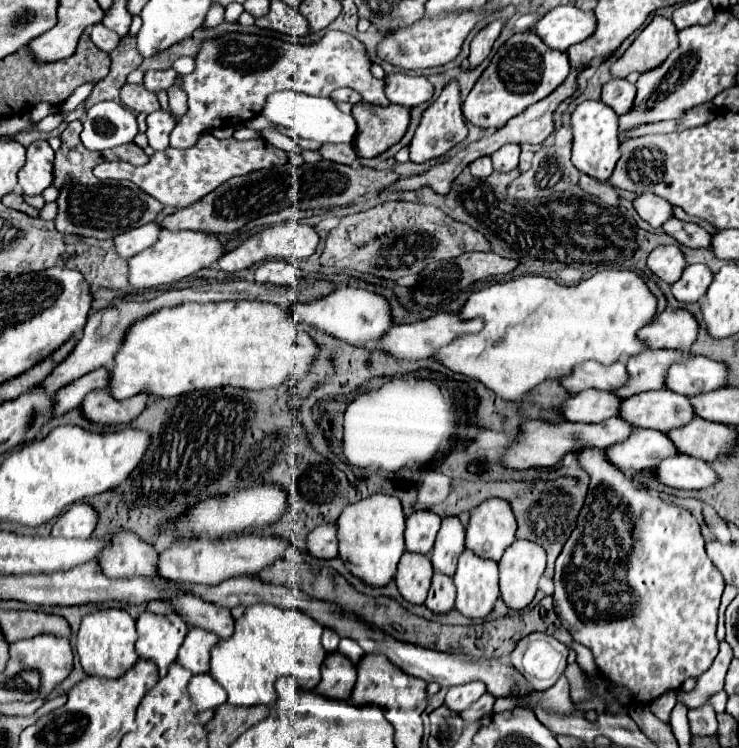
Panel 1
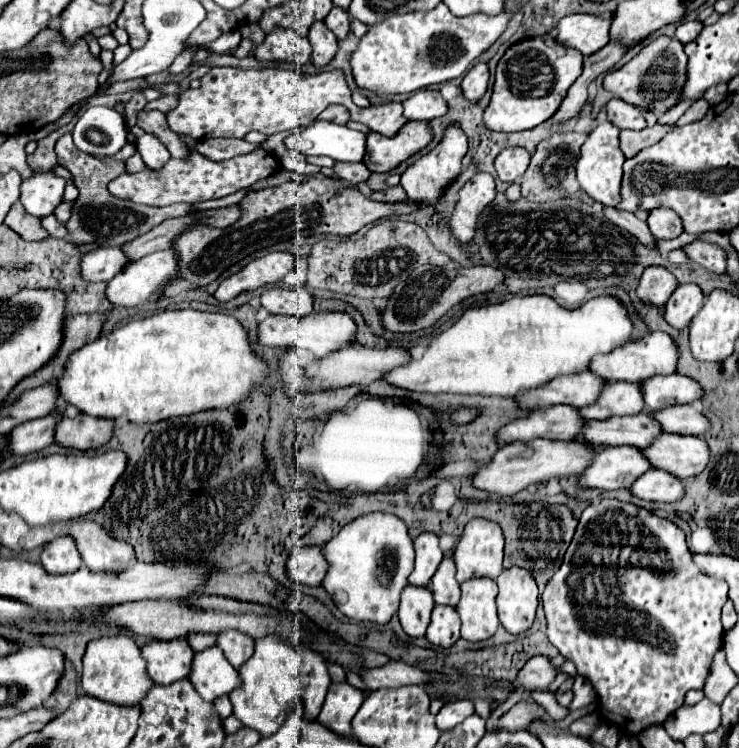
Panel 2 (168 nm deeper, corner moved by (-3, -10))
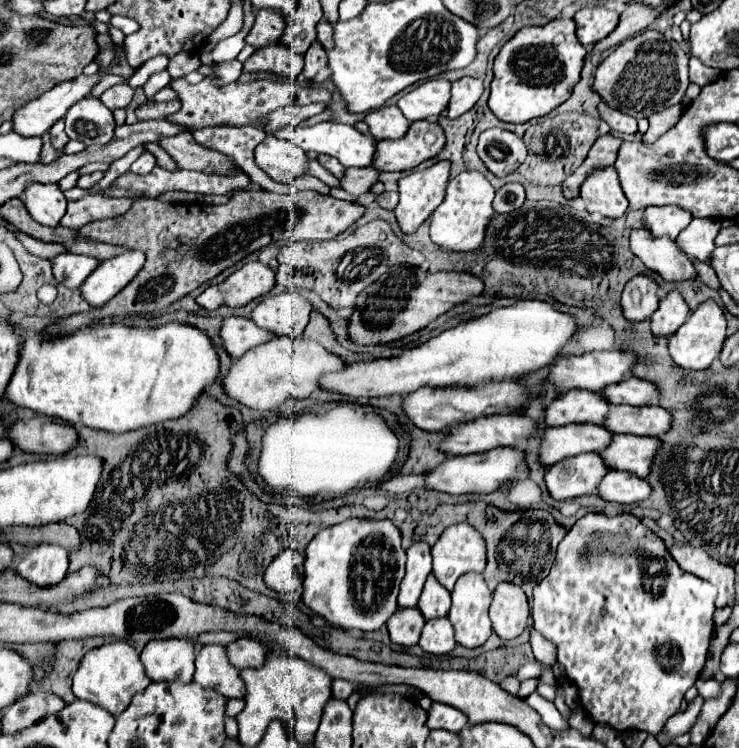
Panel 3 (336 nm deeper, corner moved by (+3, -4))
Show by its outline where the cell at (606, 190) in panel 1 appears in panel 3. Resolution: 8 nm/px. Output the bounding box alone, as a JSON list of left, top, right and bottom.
[631,230,697,282]

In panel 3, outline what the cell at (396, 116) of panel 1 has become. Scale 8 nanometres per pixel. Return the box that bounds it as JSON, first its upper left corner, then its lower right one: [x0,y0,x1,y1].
[373,120,445,172]

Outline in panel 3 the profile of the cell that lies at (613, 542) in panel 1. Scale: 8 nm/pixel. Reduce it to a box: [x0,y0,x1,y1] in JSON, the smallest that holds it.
[531,514,717,732]

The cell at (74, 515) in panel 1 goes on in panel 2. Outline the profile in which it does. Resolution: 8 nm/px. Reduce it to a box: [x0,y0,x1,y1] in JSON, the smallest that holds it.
[41,534,83,574]

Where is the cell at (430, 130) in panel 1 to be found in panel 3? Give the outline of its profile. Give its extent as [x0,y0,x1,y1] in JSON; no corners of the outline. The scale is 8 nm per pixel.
[395,162,449,234]

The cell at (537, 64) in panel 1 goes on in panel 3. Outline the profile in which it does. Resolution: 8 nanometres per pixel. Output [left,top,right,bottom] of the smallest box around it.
[489,18,587,122]

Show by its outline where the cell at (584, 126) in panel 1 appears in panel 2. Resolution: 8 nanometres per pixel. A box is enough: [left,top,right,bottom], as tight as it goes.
[577,120,625,206]

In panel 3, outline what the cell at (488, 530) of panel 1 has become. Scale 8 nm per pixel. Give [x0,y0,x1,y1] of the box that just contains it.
[431,524,485,592]

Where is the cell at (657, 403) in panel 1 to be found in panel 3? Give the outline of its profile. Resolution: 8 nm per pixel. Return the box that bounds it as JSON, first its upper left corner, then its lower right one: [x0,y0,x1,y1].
[539,424,609,466]

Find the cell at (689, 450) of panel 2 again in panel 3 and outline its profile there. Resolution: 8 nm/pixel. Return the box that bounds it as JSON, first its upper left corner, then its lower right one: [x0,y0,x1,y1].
[601,436,657,478]

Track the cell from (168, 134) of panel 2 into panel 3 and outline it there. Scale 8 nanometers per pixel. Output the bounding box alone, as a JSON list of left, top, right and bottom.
[159,132,241,176]

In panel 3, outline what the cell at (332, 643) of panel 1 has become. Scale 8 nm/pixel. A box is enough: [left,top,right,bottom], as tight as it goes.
[333,680,355,700]

